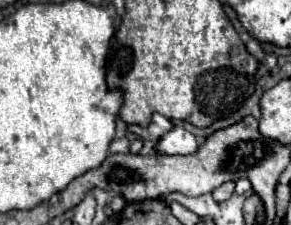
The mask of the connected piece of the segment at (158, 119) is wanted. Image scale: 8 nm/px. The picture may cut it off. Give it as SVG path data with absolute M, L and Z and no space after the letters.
M154 113L152 115L152 121L148 127L138 127L138 125L130 125L128 129L134 131L136 135L140 135L140 139L148 139L148 141L158 141L168 129L172 127L172 121L166 119L164 115L160 113Z

